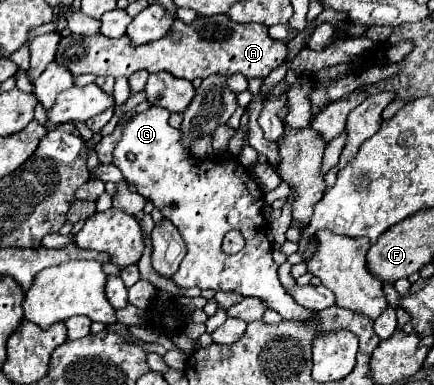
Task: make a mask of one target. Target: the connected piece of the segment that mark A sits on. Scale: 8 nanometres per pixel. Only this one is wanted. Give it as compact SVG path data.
M197 16L191 24L181 22L179 18L173 22L171 30L149 44L135 46L127 36L123 38L105 38L103 34L93 34L91 38L81 38L81 34L71 34L61 40L57 48L57 62L67 66L73 76L79 74L95 74L95 76L125 76L129 78L137 70L153 72L169 72L177 78L195 80L207 78L211 74L245 74L247 78L265 78L271 70L281 66L287 56L287 46L279 40L267 36L267 26L263 24L237 24L227 16L203 18Z

